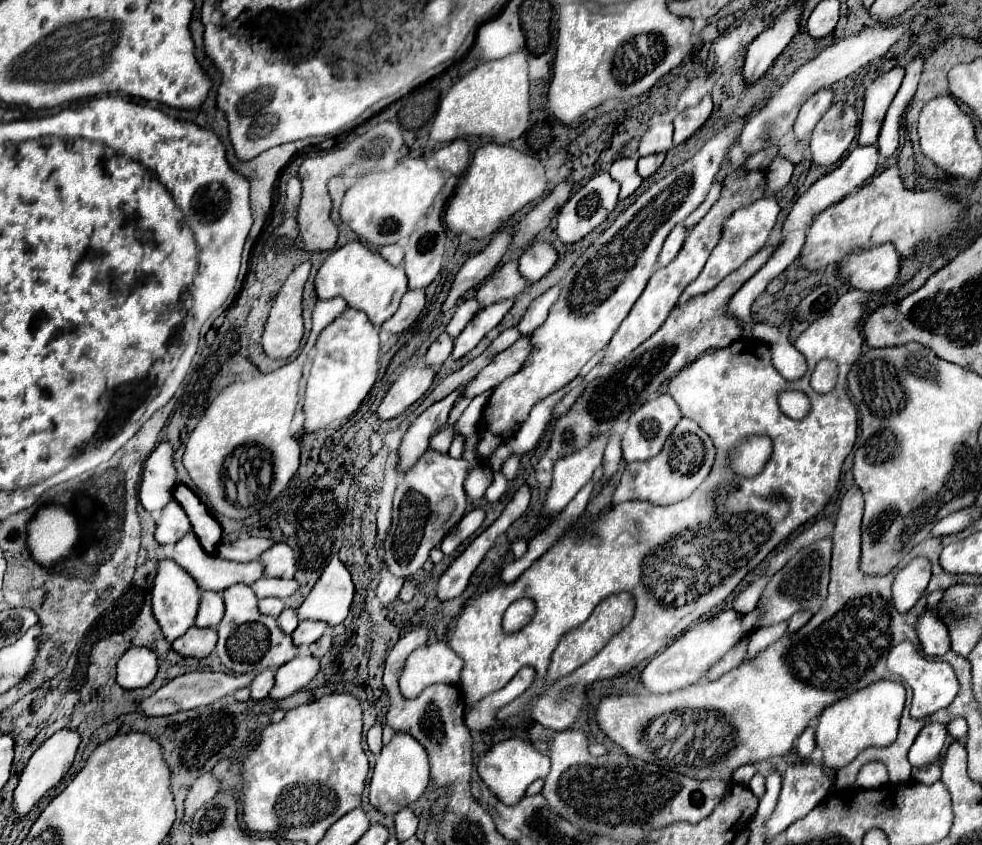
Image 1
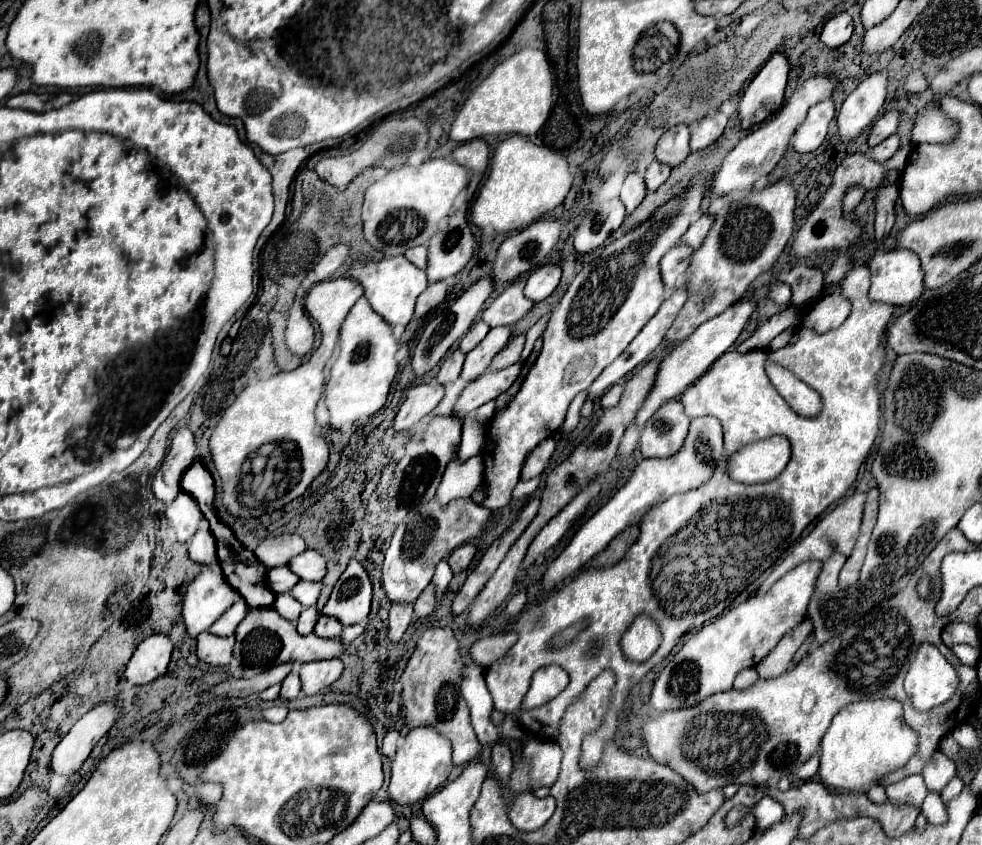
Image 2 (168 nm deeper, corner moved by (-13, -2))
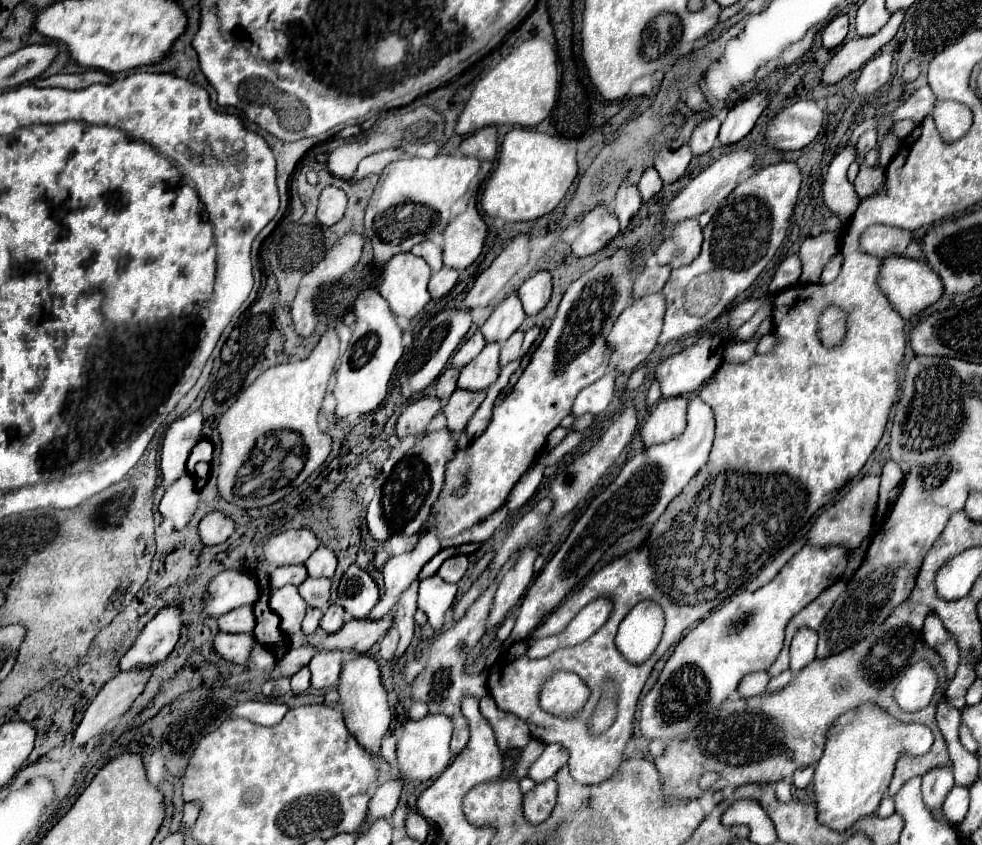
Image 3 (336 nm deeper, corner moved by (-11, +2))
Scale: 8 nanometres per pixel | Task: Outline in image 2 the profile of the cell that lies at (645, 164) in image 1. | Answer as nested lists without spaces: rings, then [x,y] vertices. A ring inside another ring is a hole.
[[[652,162],[644,174],[644,182],[646,182],[646,188],[648,192],[656,192],[670,176],[670,168],[660,164],[660,162]]]

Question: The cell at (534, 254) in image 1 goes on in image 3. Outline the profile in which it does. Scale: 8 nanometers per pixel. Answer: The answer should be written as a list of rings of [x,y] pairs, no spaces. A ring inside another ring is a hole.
[[[540,270],[534,276],[530,276],[520,288],[518,288],[518,296],[522,300],[524,312],[530,314],[538,314],[550,300],[550,292],[552,292],[552,274],[548,270]]]

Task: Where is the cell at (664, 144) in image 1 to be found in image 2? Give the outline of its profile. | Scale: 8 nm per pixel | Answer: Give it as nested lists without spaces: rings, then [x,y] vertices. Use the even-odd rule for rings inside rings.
[[[680,124],[680,126],[672,126],[668,128],[658,144],[656,144],[656,160],[660,164],[666,164],[670,168],[676,168],[680,166],[688,154],[690,154],[690,134],[688,134],[688,126]]]

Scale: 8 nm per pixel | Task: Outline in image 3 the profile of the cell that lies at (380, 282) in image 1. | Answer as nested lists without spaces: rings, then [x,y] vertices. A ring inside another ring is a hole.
[[[404,252],[384,264],[376,290],[396,316],[414,318],[430,302],[428,278],[428,264],[412,252]]]

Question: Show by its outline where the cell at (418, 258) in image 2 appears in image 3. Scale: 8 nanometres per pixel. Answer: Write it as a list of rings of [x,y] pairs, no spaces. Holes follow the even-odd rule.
[[[430,240],[422,242],[422,244],[416,244],[412,248],[412,254],[420,256],[426,260],[426,264],[432,268],[432,272],[438,272],[442,268],[442,248]]]

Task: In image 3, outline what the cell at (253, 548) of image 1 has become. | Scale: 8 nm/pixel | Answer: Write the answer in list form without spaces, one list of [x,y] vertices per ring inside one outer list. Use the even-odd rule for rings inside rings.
[[[302,528],[302,530],[286,530],[282,534],[272,536],[264,546],[264,558],[272,566],[286,564],[304,564],[306,558],[318,548],[318,538]]]

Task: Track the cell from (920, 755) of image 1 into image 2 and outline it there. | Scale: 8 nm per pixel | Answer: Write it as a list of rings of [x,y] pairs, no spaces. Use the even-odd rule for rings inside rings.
[[[934,752],[934,756],[924,766],[922,776],[924,776],[926,788],[940,794],[942,788],[956,776],[956,766],[942,752]]]

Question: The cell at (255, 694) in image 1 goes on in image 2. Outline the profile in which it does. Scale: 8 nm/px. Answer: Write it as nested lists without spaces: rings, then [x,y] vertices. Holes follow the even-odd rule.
[[[292,672],[292,676],[286,676],[286,680],[282,682],[282,690],[280,690],[280,698],[284,700],[294,700],[302,694],[302,682],[300,676],[296,672]]]

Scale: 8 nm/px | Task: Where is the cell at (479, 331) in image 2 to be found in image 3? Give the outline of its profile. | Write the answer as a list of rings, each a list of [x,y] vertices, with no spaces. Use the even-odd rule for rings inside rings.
[[[474,332],[474,334],[458,348],[458,352],[456,352],[454,358],[452,358],[452,364],[454,364],[456,368],[466,366],[472,358],[476,358],[476,356],[480,354],[482,346],[486,346],[486,340],[484,340],[482,332]]]

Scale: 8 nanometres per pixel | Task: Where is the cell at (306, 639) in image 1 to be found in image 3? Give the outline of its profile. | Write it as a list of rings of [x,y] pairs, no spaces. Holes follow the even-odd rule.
[[[332,604],[332,606],[324,612],[324,616],[322,616],[322,620],[320,620],[320,628],[322,628],[326,634],[332,634],[332,632],[340,630],[340,626],[344,624],[342,614],[344,614],[344,610],[342,610],[340,606]]]

